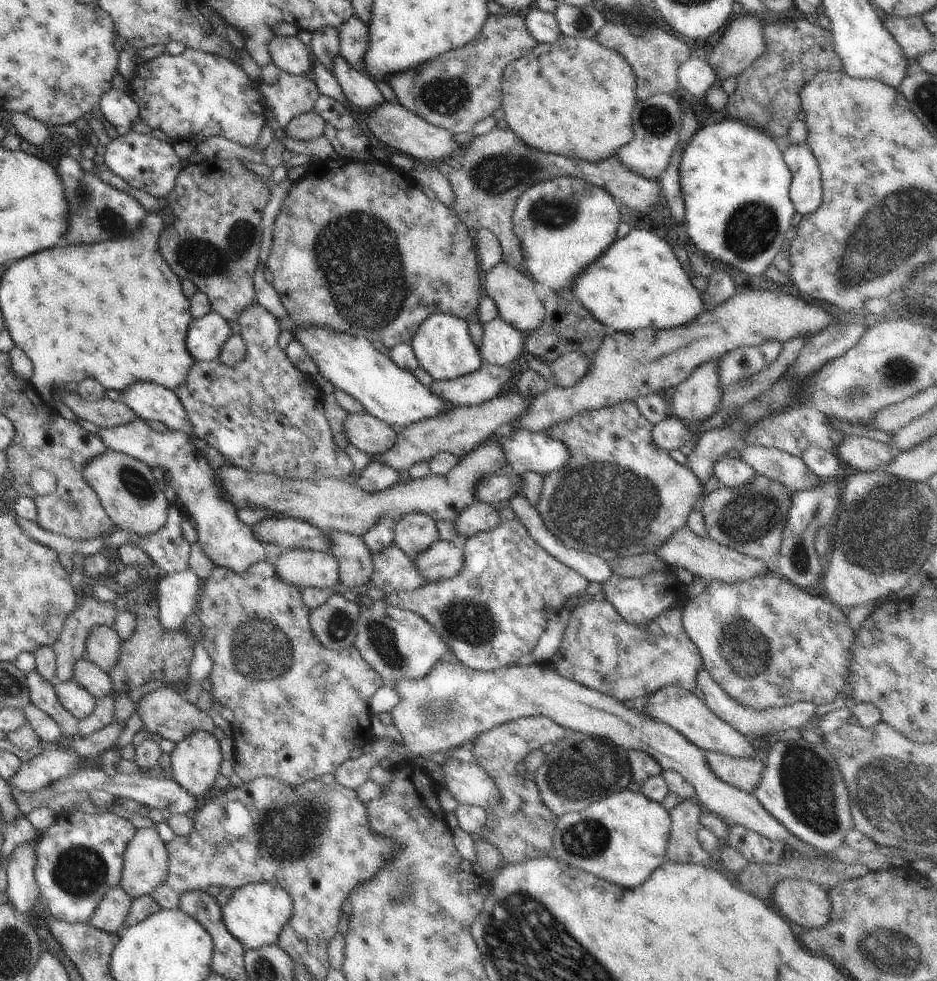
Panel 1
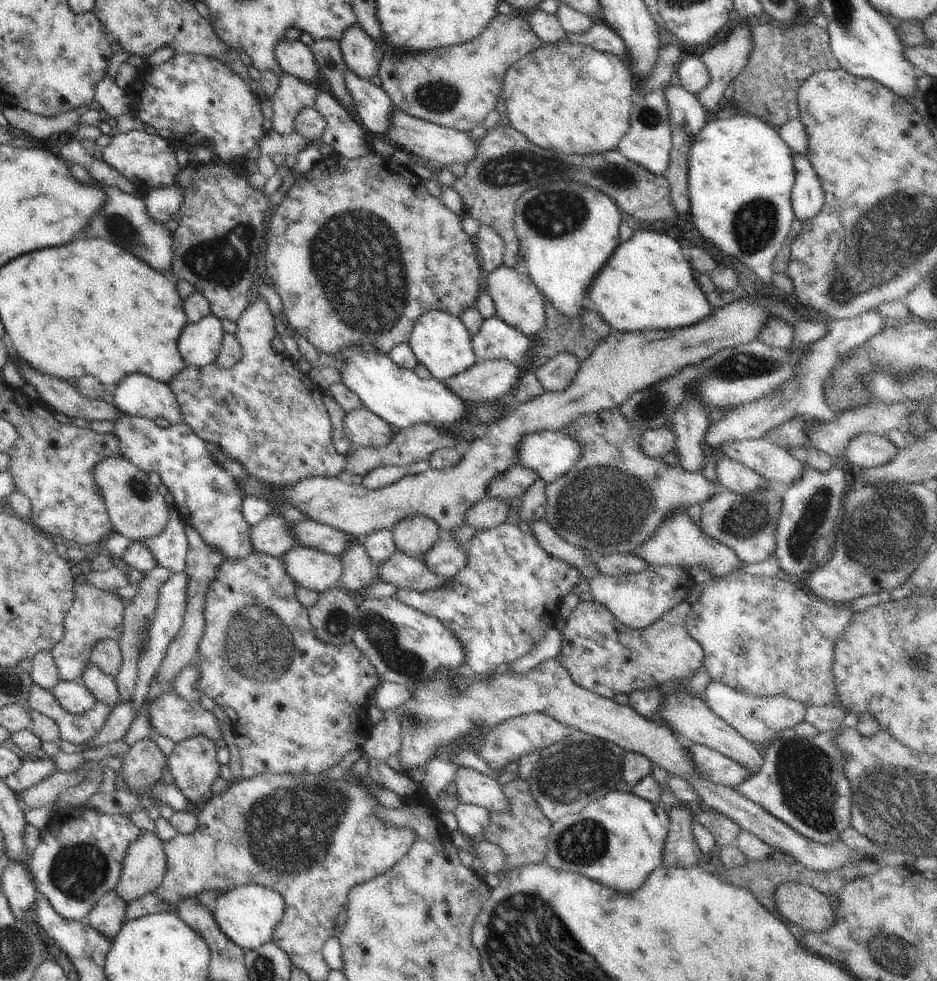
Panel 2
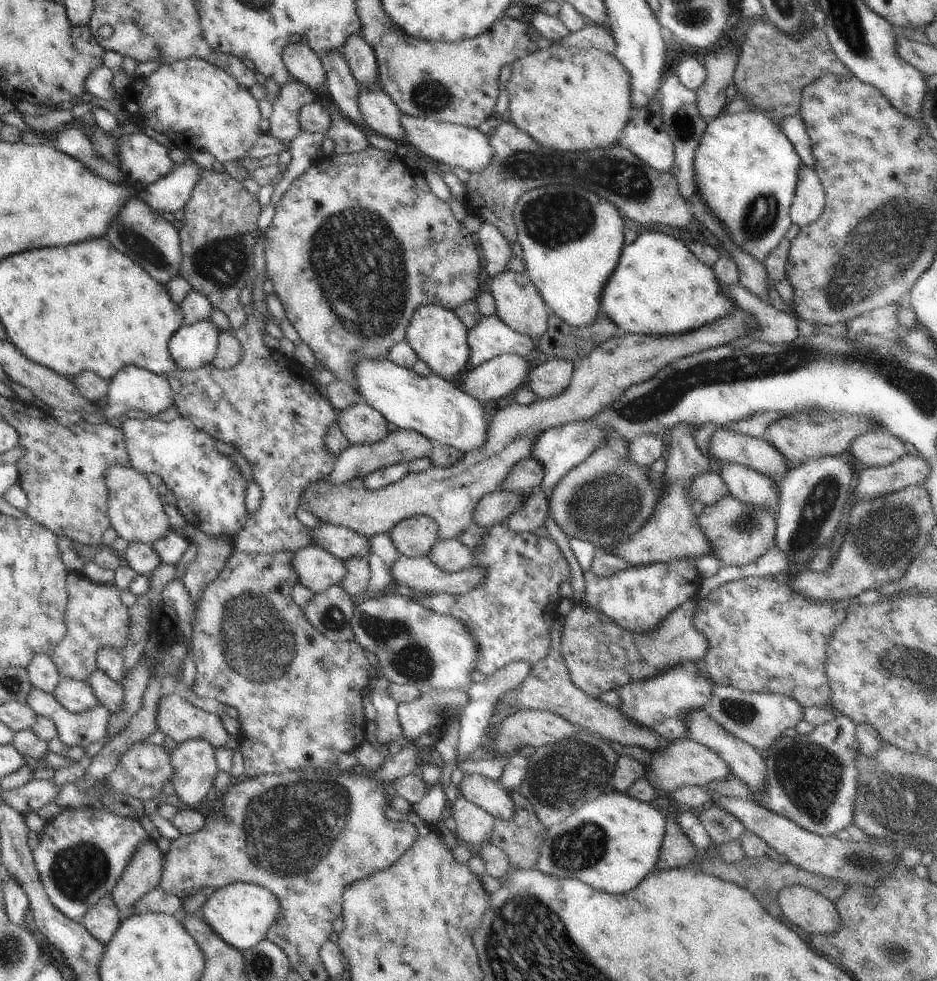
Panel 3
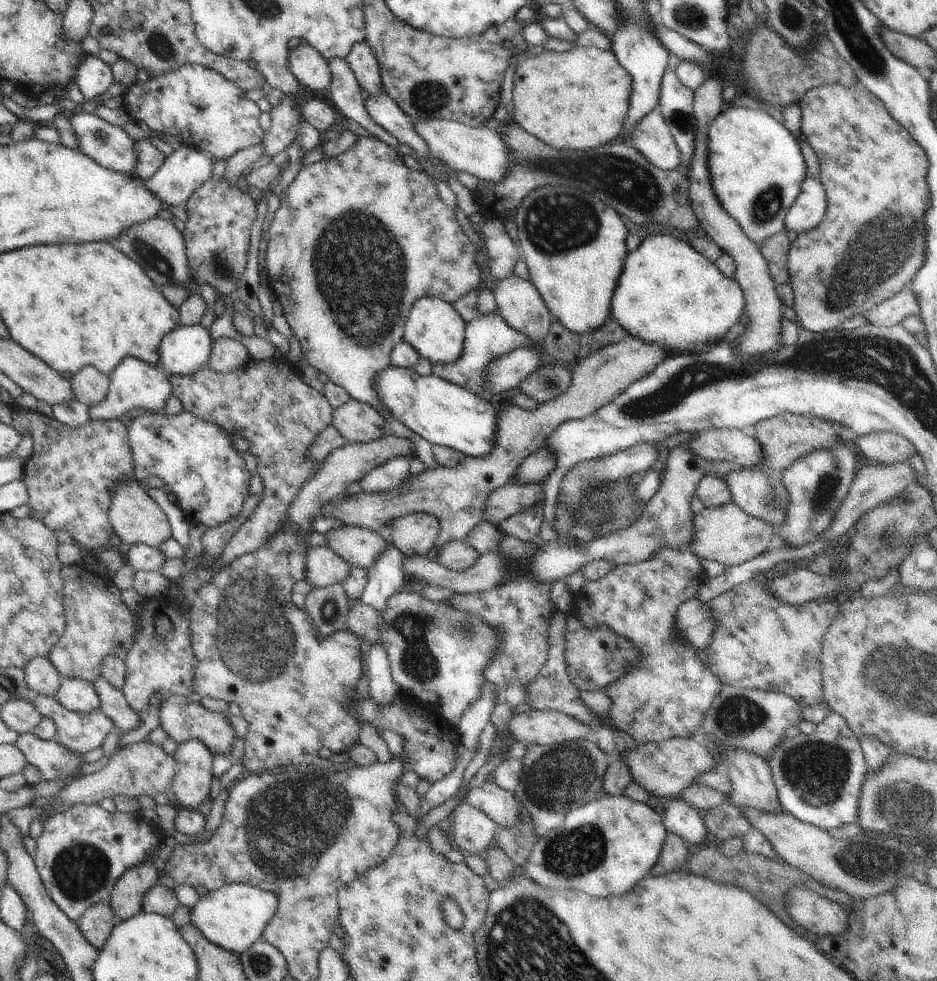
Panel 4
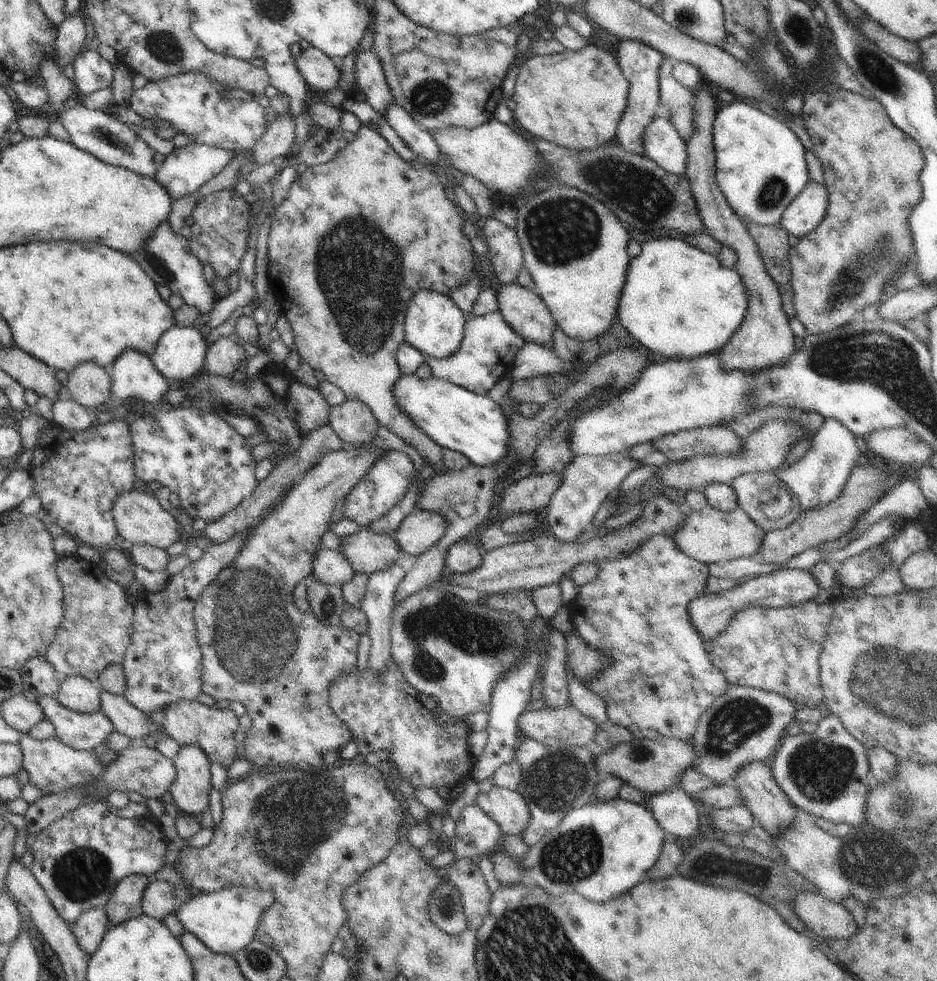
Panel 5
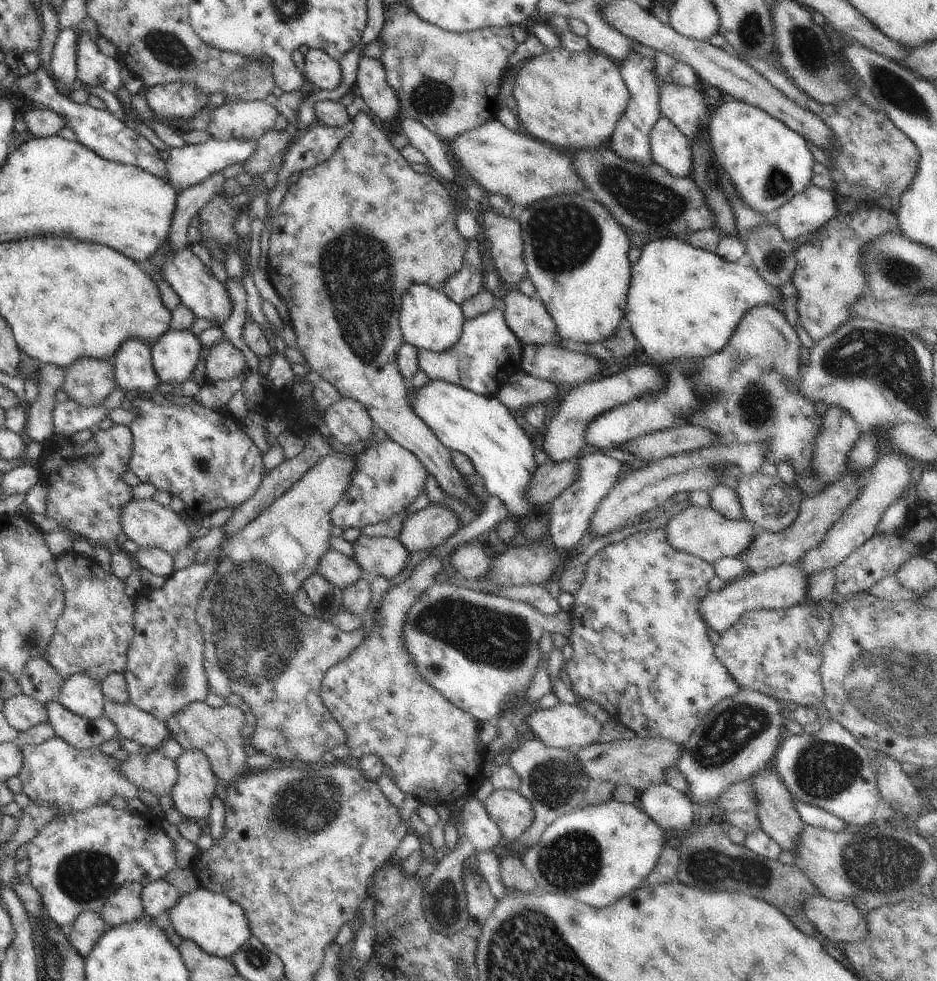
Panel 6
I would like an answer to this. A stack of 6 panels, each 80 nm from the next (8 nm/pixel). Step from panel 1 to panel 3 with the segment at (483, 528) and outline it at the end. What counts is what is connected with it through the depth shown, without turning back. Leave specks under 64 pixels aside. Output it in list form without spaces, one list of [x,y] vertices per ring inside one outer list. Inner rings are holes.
[[[498,490],[489,493],[477,506],[473,523],[488,530],[502,525],[524,504],[525,496],[520,492]]]

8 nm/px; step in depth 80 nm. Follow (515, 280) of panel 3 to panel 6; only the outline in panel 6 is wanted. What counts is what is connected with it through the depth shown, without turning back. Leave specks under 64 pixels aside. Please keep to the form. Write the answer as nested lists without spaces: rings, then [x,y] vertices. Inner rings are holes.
[[[512,288],[500,302],[508,328],[526,345],[550,345],[556,325],[544,303]]]

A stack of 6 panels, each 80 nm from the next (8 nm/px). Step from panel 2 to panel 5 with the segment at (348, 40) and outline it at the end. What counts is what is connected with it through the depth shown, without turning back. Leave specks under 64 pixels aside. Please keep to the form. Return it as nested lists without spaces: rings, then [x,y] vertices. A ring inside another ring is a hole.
[[[372,50],[360,51],[355,56],[356,90],[359,96],[383,116],[393,96],[385,79],[382,63]]]

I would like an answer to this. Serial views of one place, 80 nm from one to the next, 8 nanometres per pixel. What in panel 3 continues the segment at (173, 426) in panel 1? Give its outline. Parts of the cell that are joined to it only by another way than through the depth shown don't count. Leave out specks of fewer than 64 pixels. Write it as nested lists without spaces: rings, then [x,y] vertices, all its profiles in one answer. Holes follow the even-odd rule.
[[[128,364],[128,366],[122,368],[112,378],[108,395],[103,403],[101,403],[102,412],[98,412],[98,414],[86,414],[84,415],[84,421],[90,424],[106,423],[112,418],[118,418],[126,414],[127,410],[134,409],[148,412],[151,417],[156,417],[175,404],[174,398],[174,392],[166,378],[162,378],[160,374],[154,374],[154,372],[146,370],[146,368]]]

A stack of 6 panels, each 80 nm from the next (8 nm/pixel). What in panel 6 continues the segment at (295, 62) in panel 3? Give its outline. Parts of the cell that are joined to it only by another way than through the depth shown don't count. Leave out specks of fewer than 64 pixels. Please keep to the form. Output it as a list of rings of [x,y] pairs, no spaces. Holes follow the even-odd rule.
[[[310,49],[304,55],[303,74],[311,90],[334,90],[342,80],[339,61],[320,49]]]

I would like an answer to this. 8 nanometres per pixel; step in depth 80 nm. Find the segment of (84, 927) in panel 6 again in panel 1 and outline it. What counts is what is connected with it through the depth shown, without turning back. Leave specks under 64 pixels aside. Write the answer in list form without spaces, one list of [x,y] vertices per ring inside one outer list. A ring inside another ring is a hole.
[[[119,884],[116,885],[102,897],[89,923],[98,930],[119,933],[133,900]]]

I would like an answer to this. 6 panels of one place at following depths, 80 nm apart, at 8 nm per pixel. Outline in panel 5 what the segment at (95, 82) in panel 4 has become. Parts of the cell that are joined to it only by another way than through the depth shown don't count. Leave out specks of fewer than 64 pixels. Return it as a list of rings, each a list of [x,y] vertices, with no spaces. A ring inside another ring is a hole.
[[[85,48],[78,54],[74,61],[76,91],[80,96],[88,96],[96,90],[108,88],[114,80],[114,65],[105,60],[96,50],[87,51]]]

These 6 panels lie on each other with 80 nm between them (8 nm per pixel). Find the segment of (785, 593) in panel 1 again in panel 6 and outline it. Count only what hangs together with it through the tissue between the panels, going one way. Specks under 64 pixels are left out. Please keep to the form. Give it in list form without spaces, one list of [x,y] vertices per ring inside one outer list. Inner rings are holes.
[[[812,602],[791,606],[787,609],[754,609],[746,611],[727,628],[717,644],[715,655],[740,687],[750,687],[777,699],[796,702],[796,706],[818,707],[823,699],[824,687],[821,683],[823,648],[831,631],[831,614],[826,608]]]

